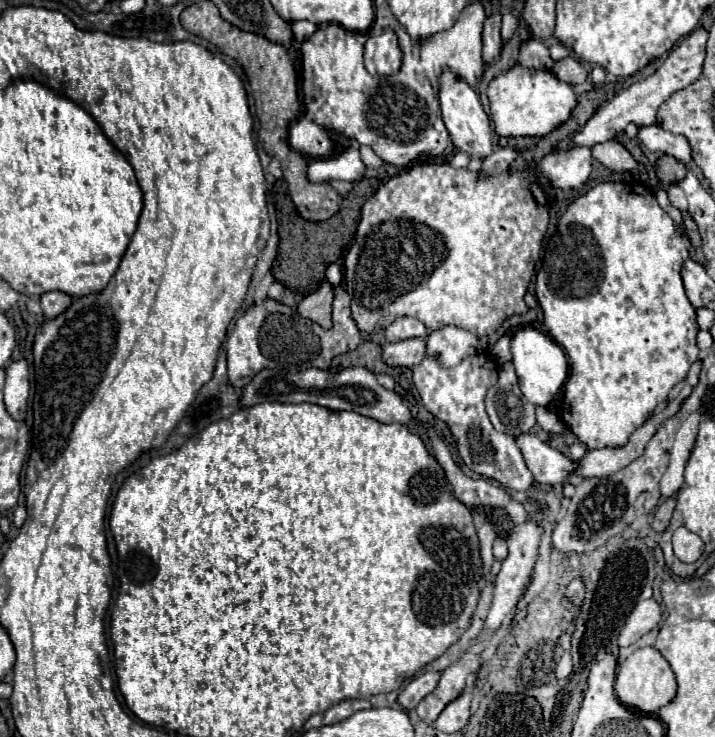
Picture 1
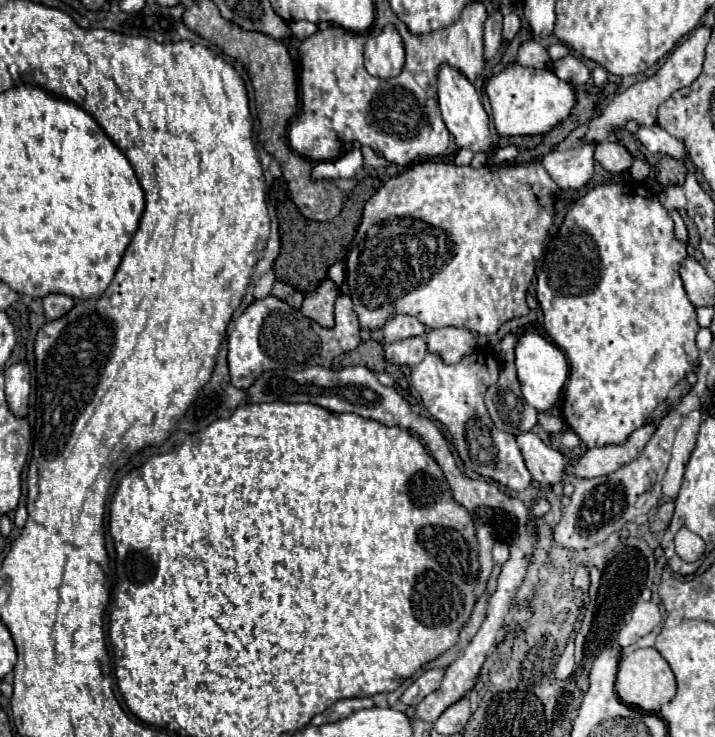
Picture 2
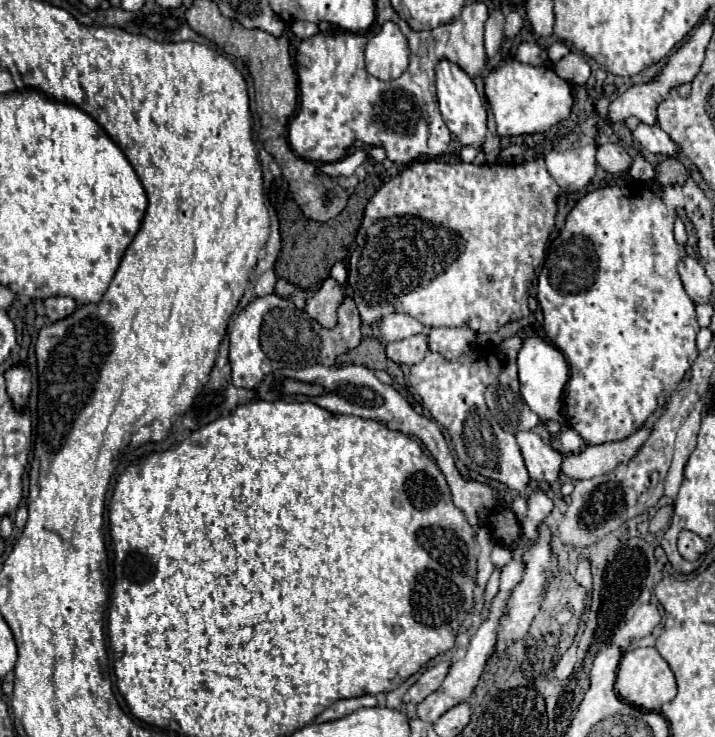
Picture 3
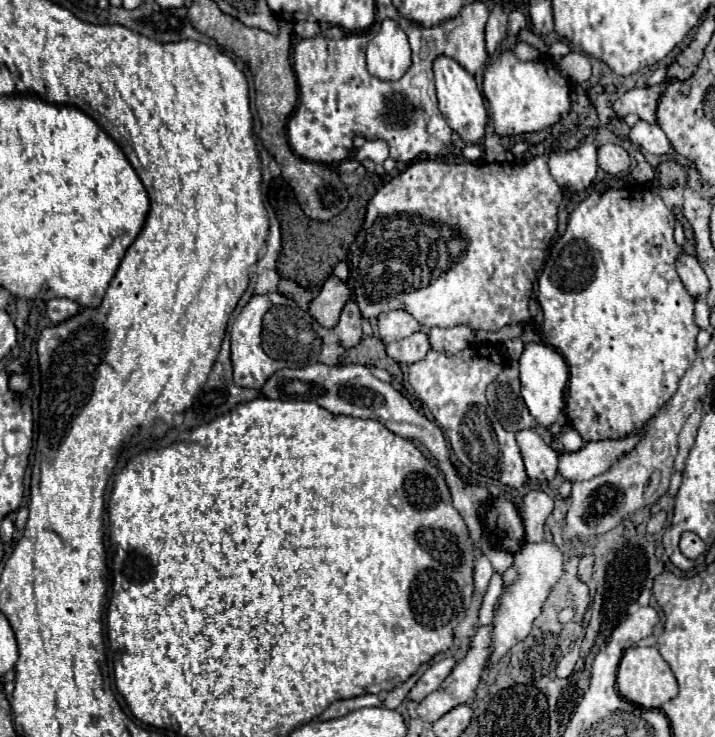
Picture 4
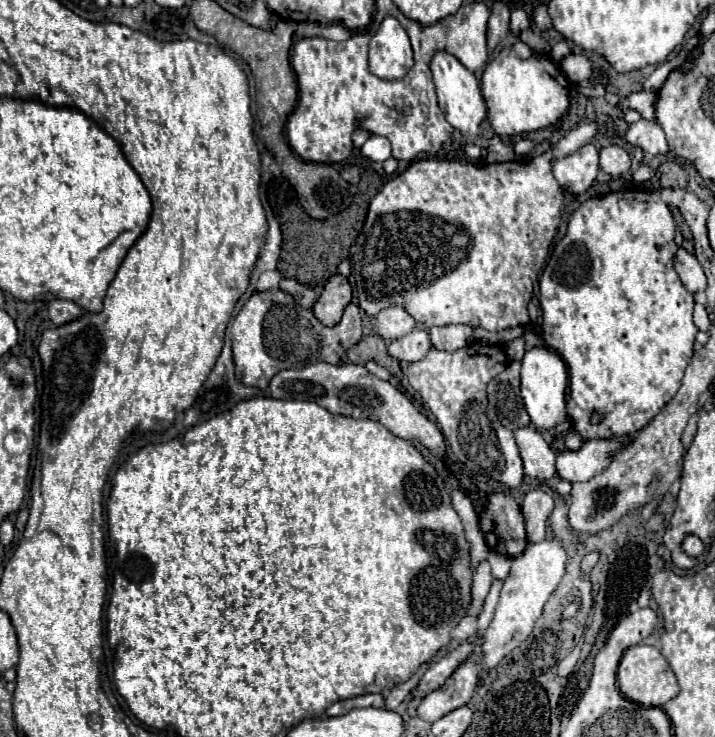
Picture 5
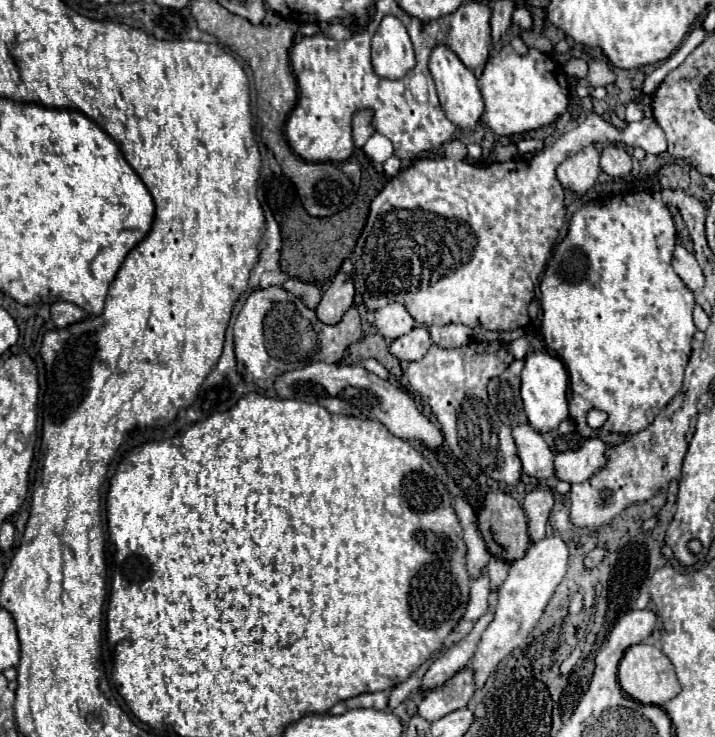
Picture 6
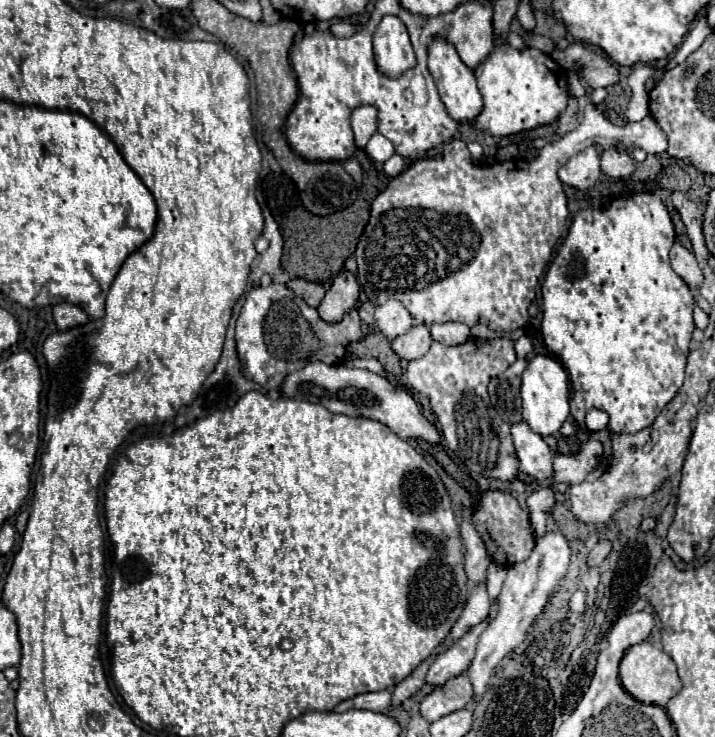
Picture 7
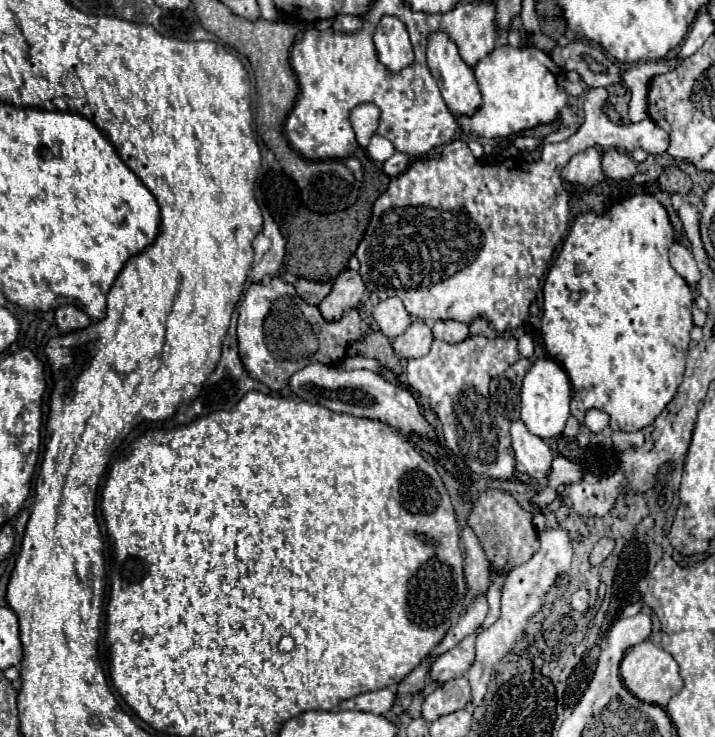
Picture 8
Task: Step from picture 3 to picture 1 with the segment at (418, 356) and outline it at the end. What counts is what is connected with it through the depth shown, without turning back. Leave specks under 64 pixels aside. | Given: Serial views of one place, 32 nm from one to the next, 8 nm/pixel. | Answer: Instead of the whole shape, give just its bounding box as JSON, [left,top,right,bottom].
[382,338,426,368]

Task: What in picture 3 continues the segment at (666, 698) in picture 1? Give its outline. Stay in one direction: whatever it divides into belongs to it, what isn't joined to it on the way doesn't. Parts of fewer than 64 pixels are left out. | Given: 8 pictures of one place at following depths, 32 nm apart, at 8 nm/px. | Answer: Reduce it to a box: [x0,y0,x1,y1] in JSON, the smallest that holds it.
[616,648,676,712]

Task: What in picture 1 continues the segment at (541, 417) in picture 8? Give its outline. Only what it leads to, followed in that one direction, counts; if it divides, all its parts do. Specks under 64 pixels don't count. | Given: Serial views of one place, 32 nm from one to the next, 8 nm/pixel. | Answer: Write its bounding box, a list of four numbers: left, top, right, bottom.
[512,328,568,408]

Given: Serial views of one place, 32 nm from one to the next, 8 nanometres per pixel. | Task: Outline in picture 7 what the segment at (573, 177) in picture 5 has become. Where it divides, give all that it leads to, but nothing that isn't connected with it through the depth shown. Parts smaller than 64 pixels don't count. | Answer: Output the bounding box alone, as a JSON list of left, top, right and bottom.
[558,146,602,192]

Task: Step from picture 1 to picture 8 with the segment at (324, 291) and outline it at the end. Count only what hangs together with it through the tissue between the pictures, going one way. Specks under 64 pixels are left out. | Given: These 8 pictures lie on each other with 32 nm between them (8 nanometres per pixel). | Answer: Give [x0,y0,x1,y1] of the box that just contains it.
[320,270,366,320]

